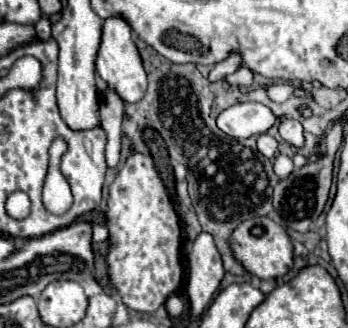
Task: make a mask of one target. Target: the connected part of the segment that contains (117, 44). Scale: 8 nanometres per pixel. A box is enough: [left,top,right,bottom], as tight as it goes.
[96,18,146,102]

